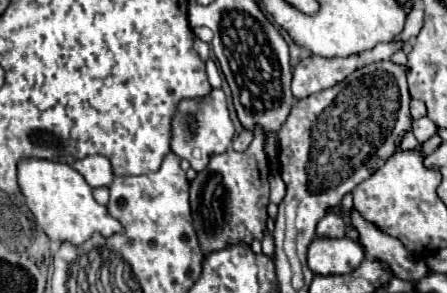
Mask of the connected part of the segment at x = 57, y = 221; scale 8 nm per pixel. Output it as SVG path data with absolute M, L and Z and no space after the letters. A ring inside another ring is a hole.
M35 158L21 160L19 162L19 186L37 224L55 244L69 242L73 246L79 246L81 242L87 242L93 234L111 238L113 234L121 234L123 230L121 222L117 222L109 214L107 206L101 206L93 198L93 188L85 182L85 178L81 178L81 174L77 174L77 170L73 170L67 164L35 160Z

